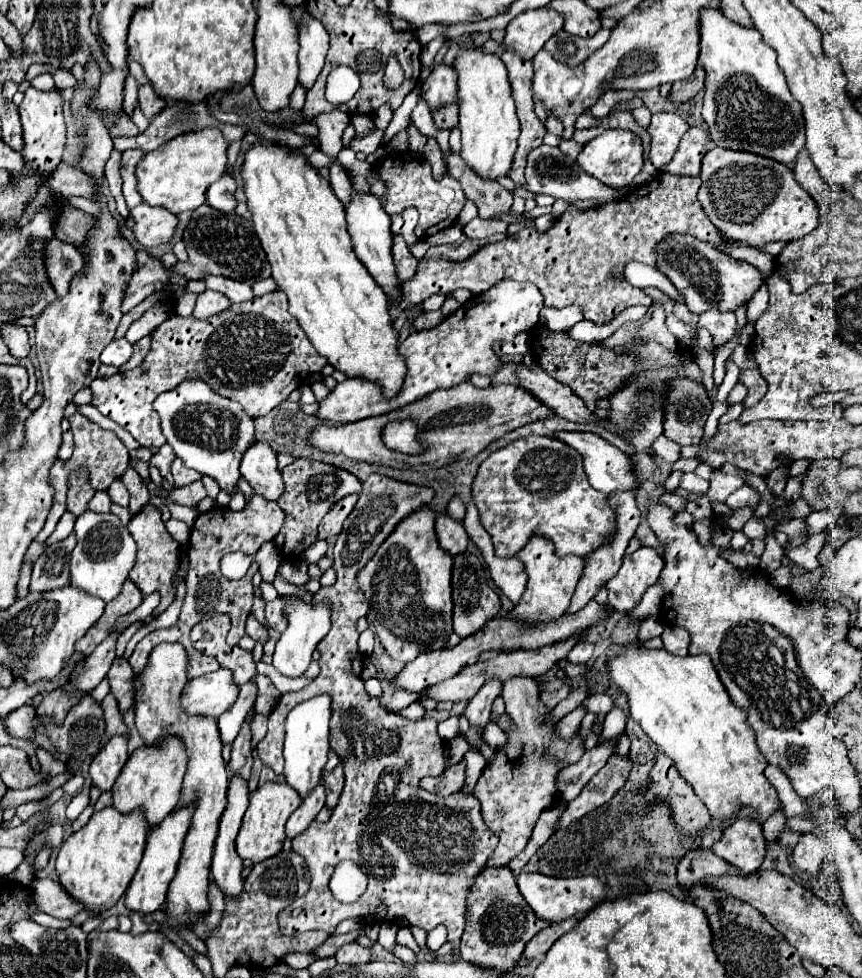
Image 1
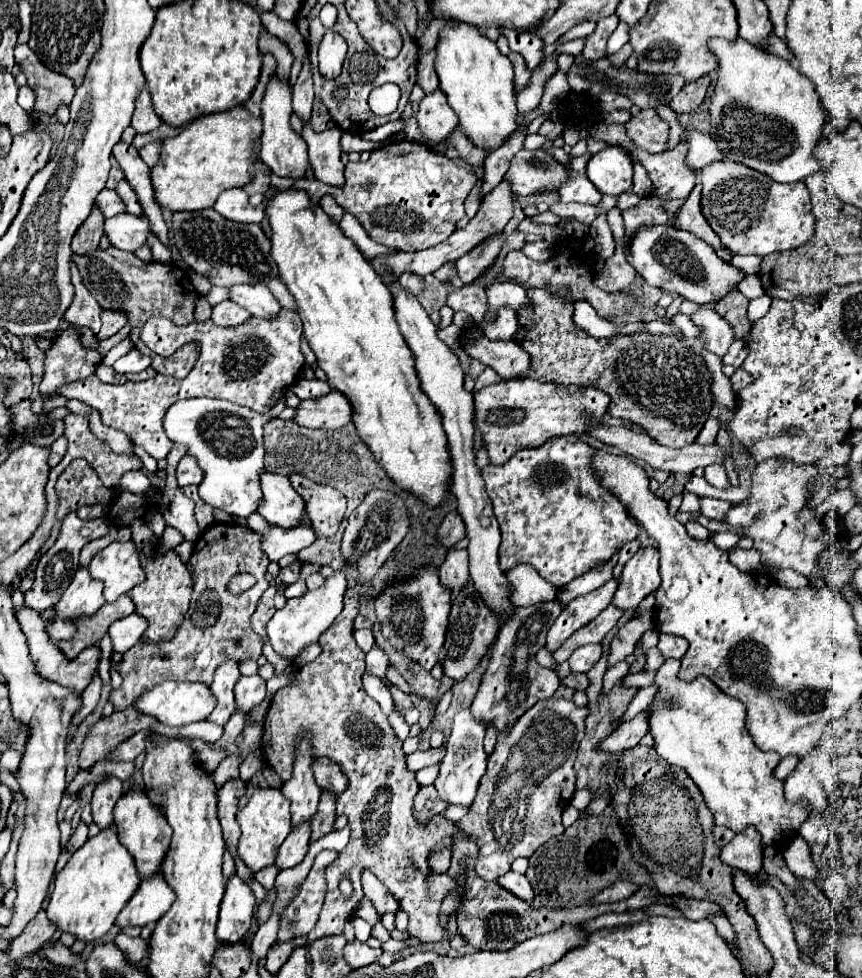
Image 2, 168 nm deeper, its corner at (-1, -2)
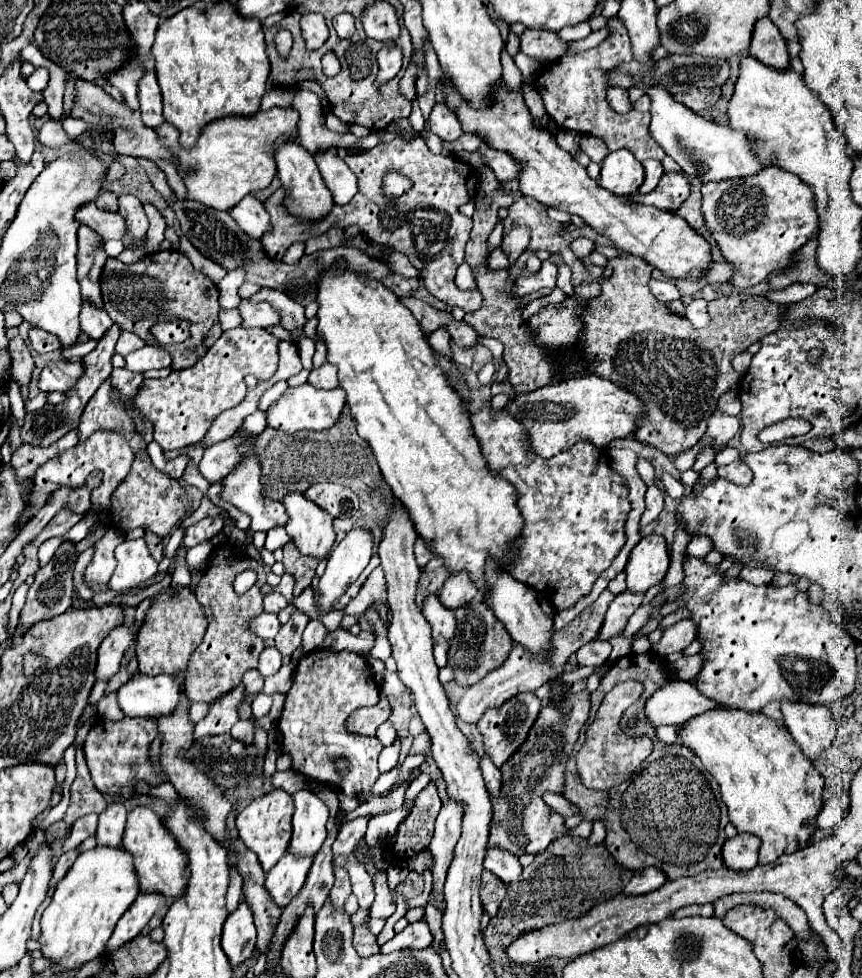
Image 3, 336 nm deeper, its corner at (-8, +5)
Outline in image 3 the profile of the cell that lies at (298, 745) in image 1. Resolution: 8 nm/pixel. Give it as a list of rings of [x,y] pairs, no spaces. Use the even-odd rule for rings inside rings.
[[[309,789],[293,793],[293,839],[289,849],[297,855],[313,855],[325,839],[325,823],[329,819],[329,807]]]

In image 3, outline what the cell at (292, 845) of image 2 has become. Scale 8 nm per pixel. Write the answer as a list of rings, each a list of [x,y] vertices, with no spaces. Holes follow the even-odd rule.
[[[287,849],[285,855],[277,861],[277,865],[271,871],[267,871],[265,883],[273,901],[279,907],[285,907],[299,893],[309,873],[311,861],[313,857],[303,857],[303,855],[295,857],[295,853],[289,853]]]

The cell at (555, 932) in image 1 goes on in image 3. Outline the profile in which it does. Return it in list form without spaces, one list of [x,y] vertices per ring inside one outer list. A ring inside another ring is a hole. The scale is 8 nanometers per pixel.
[[[705,903],[705,905],[689,905],[689,907],[683,907],[679,911],[673,911],[673,919],[679,919],[679,917],[687,917],[687,915],[705,915],[705,917],[711,917],[713,915],[713,905]]]

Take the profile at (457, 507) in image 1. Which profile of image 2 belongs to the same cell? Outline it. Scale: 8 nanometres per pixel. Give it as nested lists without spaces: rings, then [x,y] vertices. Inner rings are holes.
[[[456,510],[446,514],[446,518],[442,520],[442,524],[440,524],[438,532],[436,532],[438,544],[444,546],[444,548],[452,548],[464,536],[466,536],[466,528],[464,528],[464,522],[462,522],[460,514]]]

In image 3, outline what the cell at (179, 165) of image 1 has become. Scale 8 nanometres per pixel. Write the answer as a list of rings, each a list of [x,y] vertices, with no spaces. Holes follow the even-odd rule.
[[[283,107],[259,111],[249,117],[223,117],[207,123],[197,137],[195,147],[191,149],[181,147],[179,131],[169,123],[163,123],[157,129],[157,135],[159,143],[173,151],[177,173],[187,187],[187,199],[229,211],[231,205],[237,205],[247,193],[265,189],[271,183],[277,173],[273,159],[273,141],[279,135],[297,137],[297,119],[299,113],[295,113],[295,109]]]

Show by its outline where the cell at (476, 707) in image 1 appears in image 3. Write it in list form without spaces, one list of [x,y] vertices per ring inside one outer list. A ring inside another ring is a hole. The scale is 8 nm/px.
[[[447,797],[439,817],[435,821],[435,833],[431,839],[431,853],[435,857],[433,867],[433,891],[437,893],[437,905],[443,909],[443,879],[451,863],[451,851],[461,835],[461,821],[465,815],[465,805],[455,797]]]

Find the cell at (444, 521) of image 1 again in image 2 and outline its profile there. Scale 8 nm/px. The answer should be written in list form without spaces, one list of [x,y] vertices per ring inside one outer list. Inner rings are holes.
[[[450,550],[444,564],[440,566],[440,582],[452,594],[456,594],[464,584],[470,582],[468,576],[468,552],[466,550]]]

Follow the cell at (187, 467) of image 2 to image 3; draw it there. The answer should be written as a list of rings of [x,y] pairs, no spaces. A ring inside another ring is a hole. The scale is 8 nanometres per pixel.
[[[231,437],[231,439],[225,439],[221,443],[215,443],[211,447],[205,449],[205,455],[199,463],[199,471],[201,475],[211,481],[211,483],[217,483],[219,479],[223,479],[227,473],[231,473],[231,469],[239,463],[239,457],[241,453],[237,451],[237,445],[241,443],[243,439],[237,439],[237,437]]]

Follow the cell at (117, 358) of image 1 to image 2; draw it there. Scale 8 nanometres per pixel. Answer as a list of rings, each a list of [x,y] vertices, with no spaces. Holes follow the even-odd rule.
[[[132,348],[126,356],[122,356],[116,364],[114,364],[114,370],[120,372],[120,374],[128,374],[128,372],[142,372],[146,368],[150,368],[152,364],[152,358],[144,356],[140,350]]]

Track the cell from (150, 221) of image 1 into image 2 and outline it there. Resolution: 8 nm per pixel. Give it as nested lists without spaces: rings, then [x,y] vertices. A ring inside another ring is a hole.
[[[118,214],[104,220],[104,234],[108,236],[114,248],[134,252],[136,248],[146,244],[146,236],[150,234],[150,224],[148,218]]]

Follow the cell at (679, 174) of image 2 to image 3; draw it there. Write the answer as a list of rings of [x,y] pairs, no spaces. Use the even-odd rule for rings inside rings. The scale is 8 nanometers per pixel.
[[[679,171],[679,173],[665,173],[659,185],[651,193],[643,195],[637,191],[631,195],[631,199],[637,203],[653,205],[663,211],[677,211],[679,205],[689,197],[689,193],[691,193],[691,183],[685,177],[685,173]]]

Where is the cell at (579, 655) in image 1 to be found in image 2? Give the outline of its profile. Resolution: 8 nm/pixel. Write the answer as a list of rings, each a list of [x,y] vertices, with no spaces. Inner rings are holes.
[[[588,644],[588,646],[574,650],[572,656],[568,658],[570,670],[572,672],[588,672],[600,660],[600,654],[602,654],[600,644]]]

